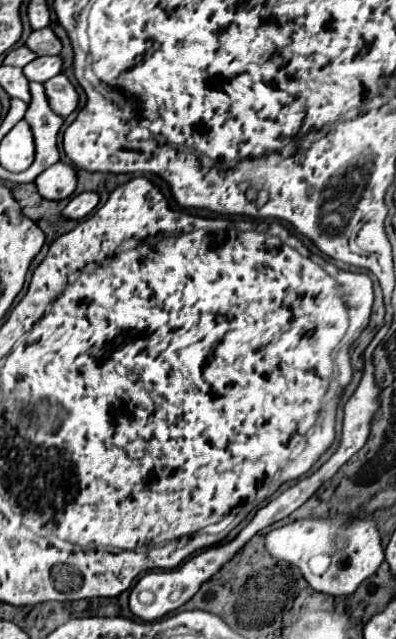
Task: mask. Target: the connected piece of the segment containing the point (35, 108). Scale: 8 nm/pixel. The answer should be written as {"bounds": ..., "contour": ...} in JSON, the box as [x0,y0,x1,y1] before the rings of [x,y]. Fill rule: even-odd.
{"bounds":[24,83,64,165],"contour":[[[30,83],[30,95],[32,99],[28,103],[24,119],[32,129],[34,145],[36,145],[36,157],[32,165],[42,165],[42,163],[50,163],[52,151],[58,151],[56,137],[64,119],[52,113],[52,109],[48,107],[42,83]]]}

